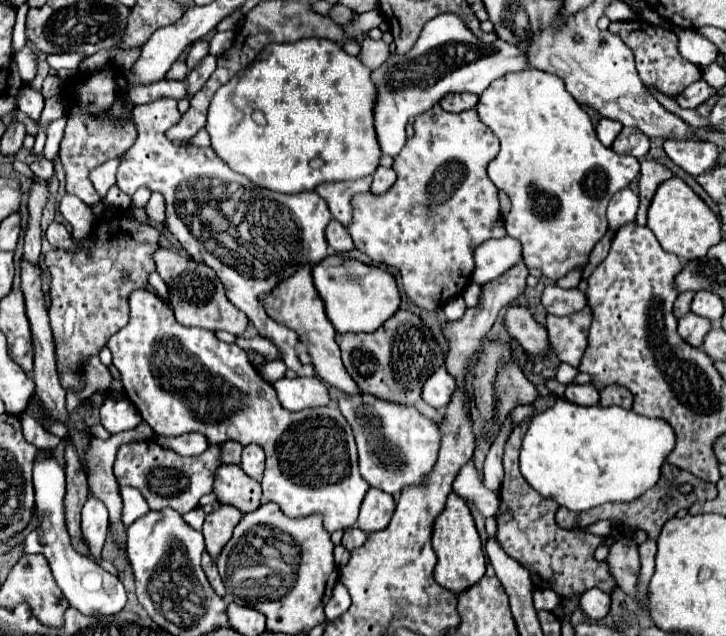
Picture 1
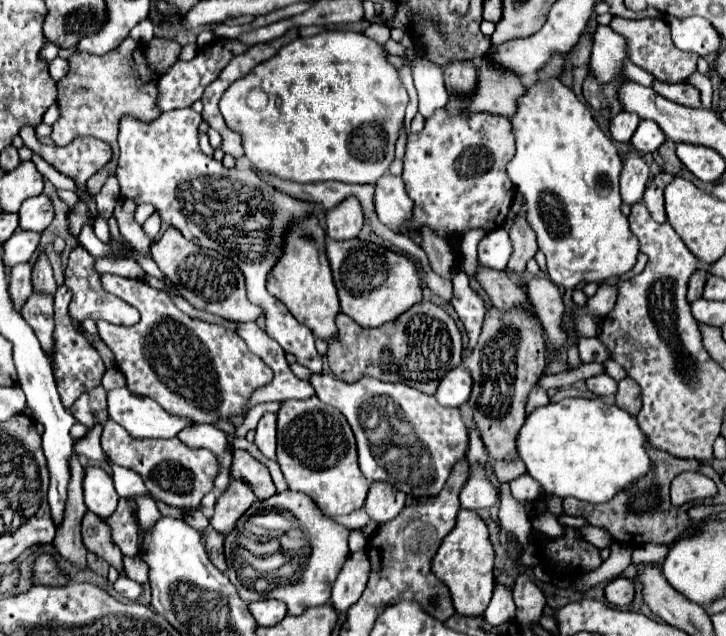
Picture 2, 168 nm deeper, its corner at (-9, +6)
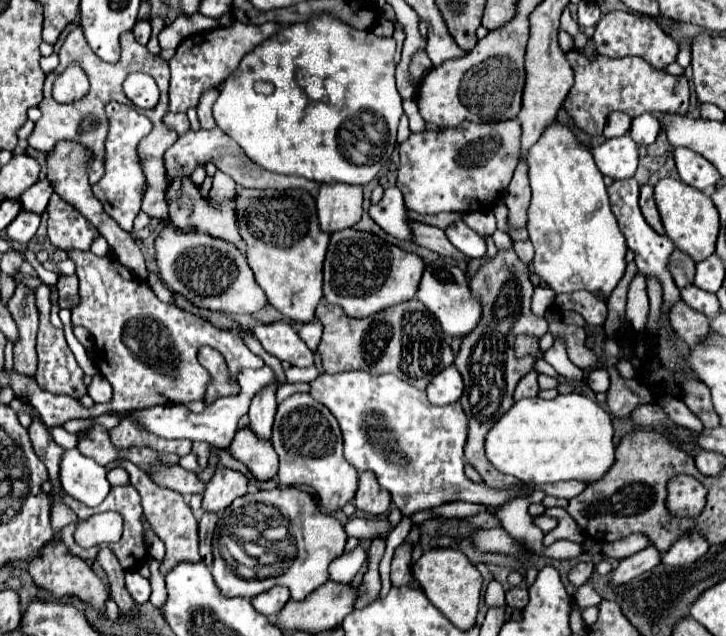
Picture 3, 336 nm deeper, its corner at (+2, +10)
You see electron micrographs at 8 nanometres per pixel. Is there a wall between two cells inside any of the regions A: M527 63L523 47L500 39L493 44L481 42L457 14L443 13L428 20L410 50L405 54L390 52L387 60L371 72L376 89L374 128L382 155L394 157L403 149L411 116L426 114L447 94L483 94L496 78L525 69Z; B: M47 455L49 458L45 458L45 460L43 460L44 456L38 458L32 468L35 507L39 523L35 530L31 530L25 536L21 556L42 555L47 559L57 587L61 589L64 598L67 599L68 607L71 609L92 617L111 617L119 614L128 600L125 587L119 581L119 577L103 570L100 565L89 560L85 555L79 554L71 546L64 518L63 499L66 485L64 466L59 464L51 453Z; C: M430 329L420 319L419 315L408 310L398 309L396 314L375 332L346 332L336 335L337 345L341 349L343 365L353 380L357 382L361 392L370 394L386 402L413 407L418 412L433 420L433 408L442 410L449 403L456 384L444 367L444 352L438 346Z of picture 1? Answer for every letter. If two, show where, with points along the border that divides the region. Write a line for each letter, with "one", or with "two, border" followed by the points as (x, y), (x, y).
A: one
B: one
C: two, border (443, 367), (437, 367), (428, 376), (420, 391), (422, 398), (432, 408)

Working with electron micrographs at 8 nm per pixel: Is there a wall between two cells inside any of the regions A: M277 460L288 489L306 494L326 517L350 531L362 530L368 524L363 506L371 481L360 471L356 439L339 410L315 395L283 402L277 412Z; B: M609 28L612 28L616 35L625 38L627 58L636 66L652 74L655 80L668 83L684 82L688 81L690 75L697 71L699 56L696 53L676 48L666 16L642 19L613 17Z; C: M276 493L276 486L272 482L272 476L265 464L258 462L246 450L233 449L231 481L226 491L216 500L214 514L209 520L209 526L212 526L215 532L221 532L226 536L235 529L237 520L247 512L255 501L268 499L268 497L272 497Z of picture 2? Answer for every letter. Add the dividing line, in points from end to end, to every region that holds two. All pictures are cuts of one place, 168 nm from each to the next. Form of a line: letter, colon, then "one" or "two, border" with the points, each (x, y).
A: two, border (362, 507), (349, 513), (333, 515), (331, 517)
B: one
C: two, border (231, 479), (243, 480), (257, 499)

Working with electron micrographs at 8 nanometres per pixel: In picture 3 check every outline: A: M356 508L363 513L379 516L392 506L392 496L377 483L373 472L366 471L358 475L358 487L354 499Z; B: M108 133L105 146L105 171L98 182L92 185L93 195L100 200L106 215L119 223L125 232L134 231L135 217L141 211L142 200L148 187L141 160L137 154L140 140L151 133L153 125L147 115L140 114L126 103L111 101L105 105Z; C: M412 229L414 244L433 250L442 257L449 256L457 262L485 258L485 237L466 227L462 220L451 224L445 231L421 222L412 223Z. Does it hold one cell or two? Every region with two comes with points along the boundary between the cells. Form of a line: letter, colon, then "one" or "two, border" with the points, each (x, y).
A: one
B: one
C: two, border (445, 231), (444, 233), (448, 240), (463, 254), (470, 257)

